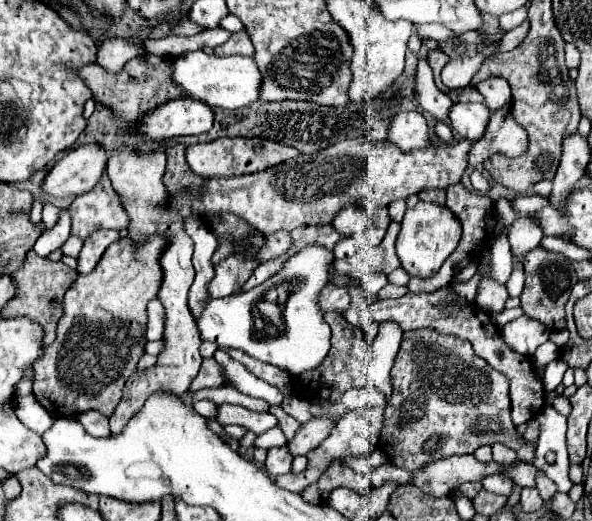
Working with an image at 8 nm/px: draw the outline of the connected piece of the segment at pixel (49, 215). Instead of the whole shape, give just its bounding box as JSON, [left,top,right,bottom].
[42,203,60,231]

